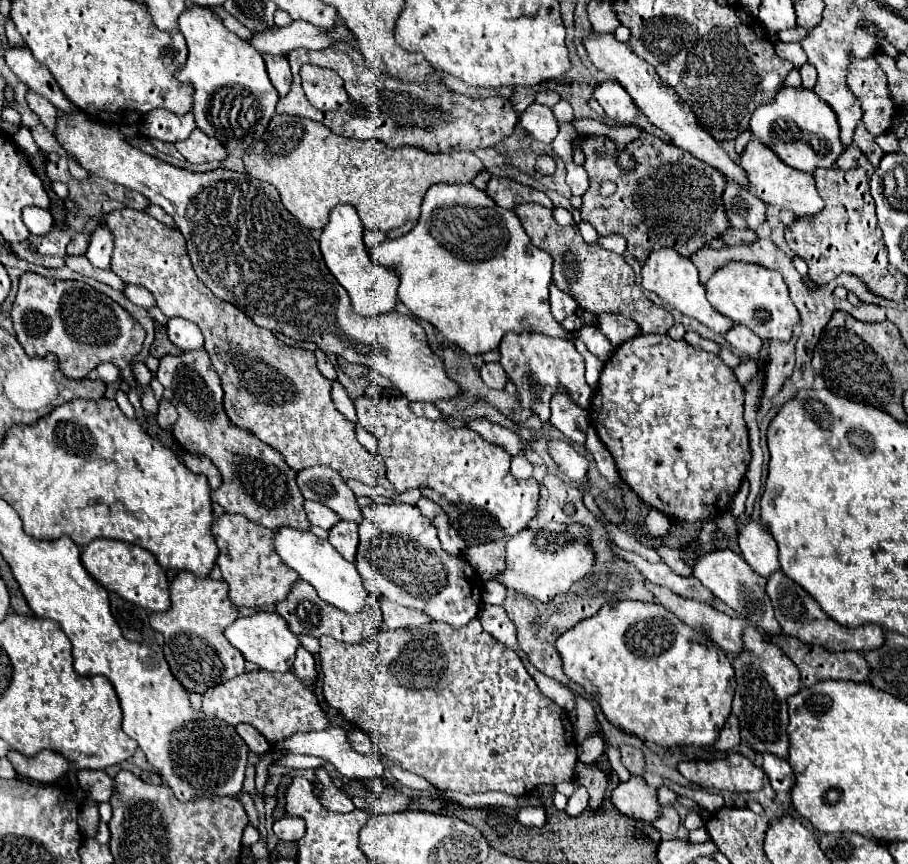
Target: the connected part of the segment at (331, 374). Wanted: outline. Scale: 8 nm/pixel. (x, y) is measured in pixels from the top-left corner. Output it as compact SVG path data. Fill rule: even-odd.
M317 349L315 351L315 355L317 355L317 367L319 367L319 371L327 377L327 379L337 379L337 375L335 375L335 367L333 367L333 363L327 359L327 355L321 351L321 349Z

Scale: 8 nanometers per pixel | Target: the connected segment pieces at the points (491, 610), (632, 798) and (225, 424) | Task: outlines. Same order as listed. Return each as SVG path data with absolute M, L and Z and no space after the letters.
M481 605L479 611L479 621L483 625L485 631L489 631L501 645L517 651L517 655L525 661L525 653L521 651L519 643L517 643L517 631L513 621L509 619L509 615L505 613L505 609L501 605Z
M631 777L627 783L619 783L611 795L611 801L623 815L647 823L655 823L661 815L657 791L649 787L643 777Z
M205 347L183 351L181 355L165 355L155 377L165 387L165 399L171 401L179 413L173 435L181 447L189 453L209 457L223 475L223 485L211 493L211 499L225 507L227 513L241 513L271 531L281 527L309 531L309 521L303 511L305 499L297 485L297 473L289 469L281 455L277 455L269 445L253 439L253 435L245 435L245 431L229 423L229 417L223 411L219 377Z

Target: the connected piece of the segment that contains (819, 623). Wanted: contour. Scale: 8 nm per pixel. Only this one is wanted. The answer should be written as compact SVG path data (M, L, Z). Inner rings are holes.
M779 569L771 573L771 577L767 579L767 595L773 603L773 609L775 609L775 619L779 621L781 625L781 631L785 635L791 635L791 637L797 637L805 643L813 643L813 645L823 645L827 649L833 649L833 651L859 651L859 653L865 653L865 651L871 651L873 647L879 647L881 645L881 639L883 639L883 629L879 625L873 625L873 623L865 623L861 627L843 627L839 625L837 621L833 621L831 617L827 617L823 613L823 609L819 607L819 603L801 587L797 585L793 579L785 577L785 573L781 573Z

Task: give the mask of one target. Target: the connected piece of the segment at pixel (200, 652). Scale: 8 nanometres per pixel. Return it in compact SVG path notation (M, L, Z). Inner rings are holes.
M181 571L177 573L177 577L171 581L169 585L169 593L171 593L171 609L165 613L153 613L149 617L149 623L155 631L163 633L165 637L165 645L163 645L163 653L165 659L169 663L169 669L173 671L175 679L189 691L189 693L205 693L207 689L217 687L217 683L225 683L237 675L241 675L245 671L245 659L243 655L225 639L223 631L225 627L229 627L235 619L237 619L237 607L229 601L227 597L229 585L225 581L213 581L209 577L199 579L193 573Z

